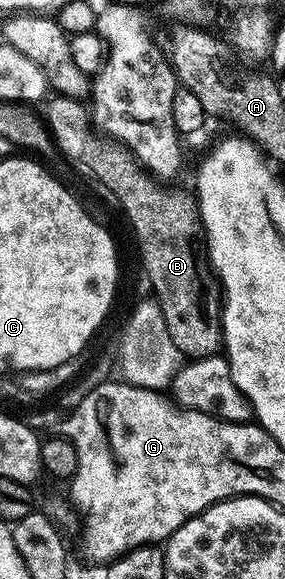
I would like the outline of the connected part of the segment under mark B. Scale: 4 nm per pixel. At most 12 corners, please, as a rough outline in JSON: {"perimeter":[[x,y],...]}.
{"perimeter":[[82,99],[40,115],[57,154],[102,179],[176,349],[223,346],[202,299],[202,221],[193,194],[159,185],[96,130]]}

